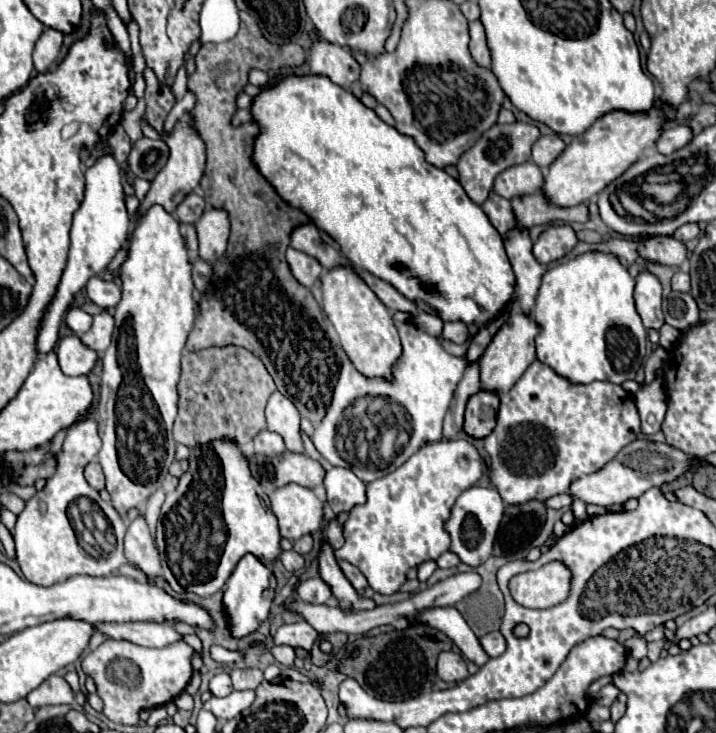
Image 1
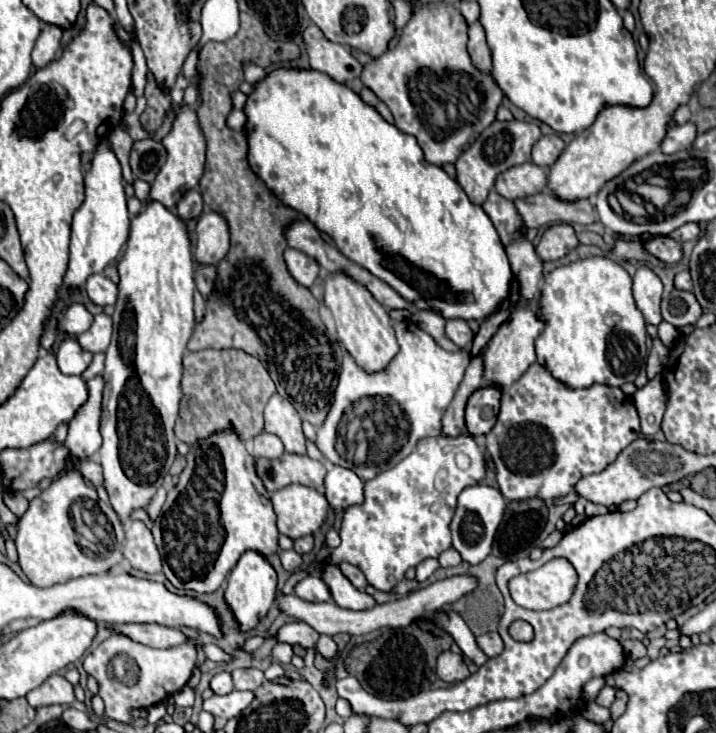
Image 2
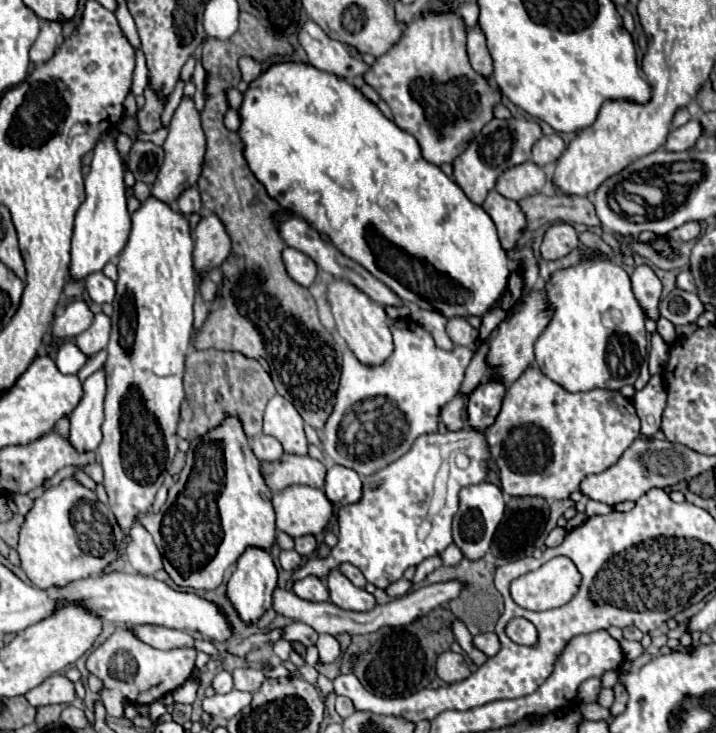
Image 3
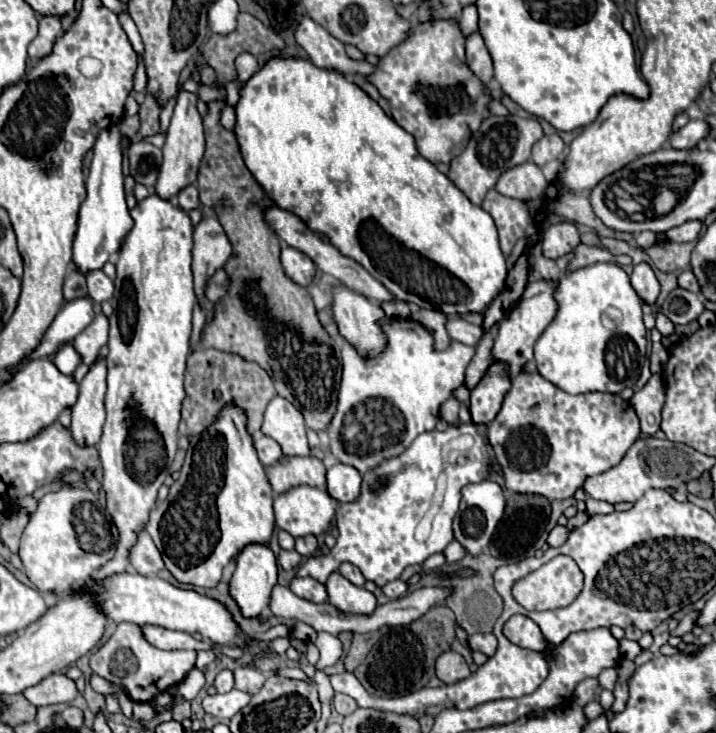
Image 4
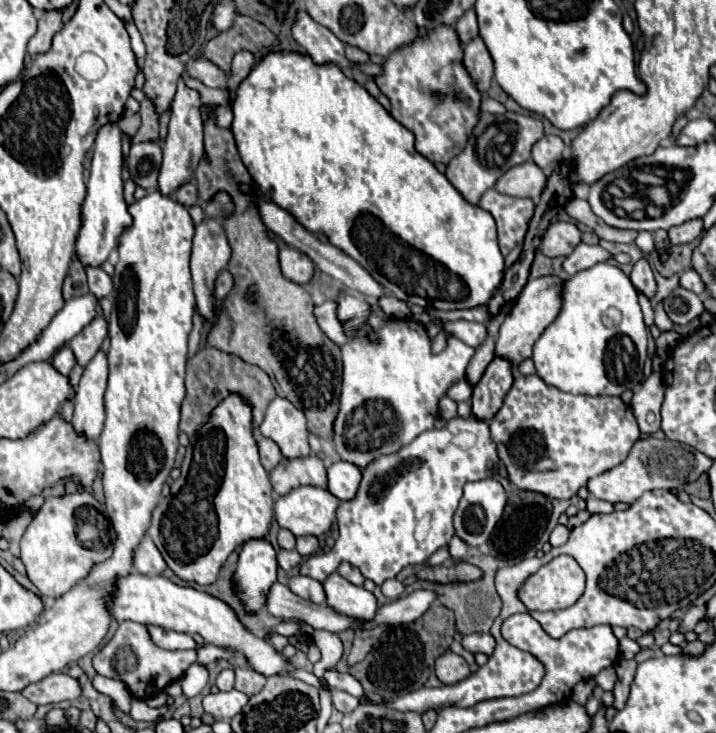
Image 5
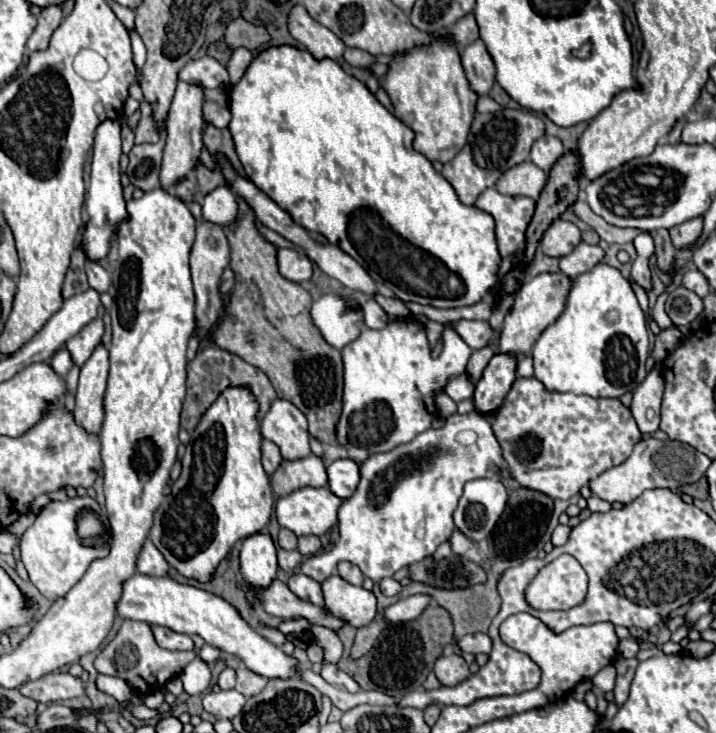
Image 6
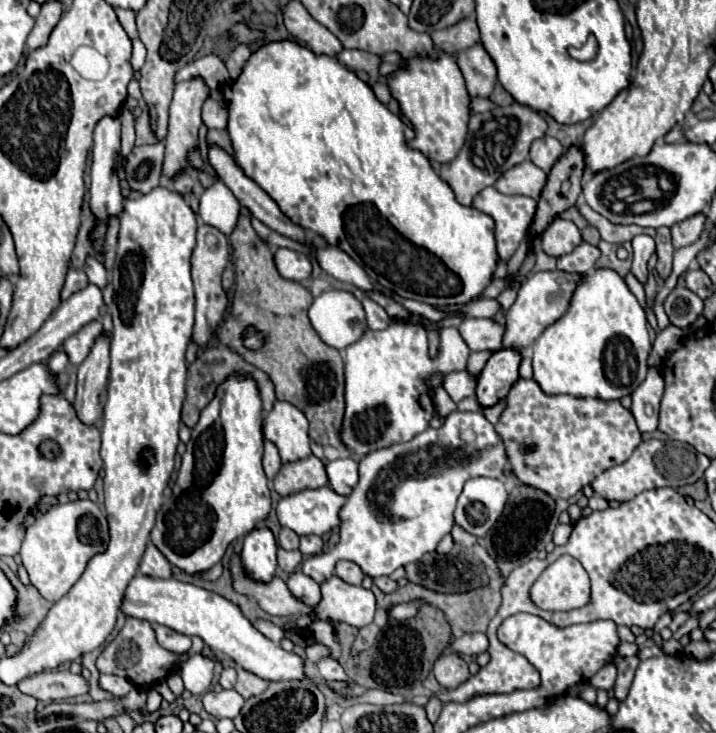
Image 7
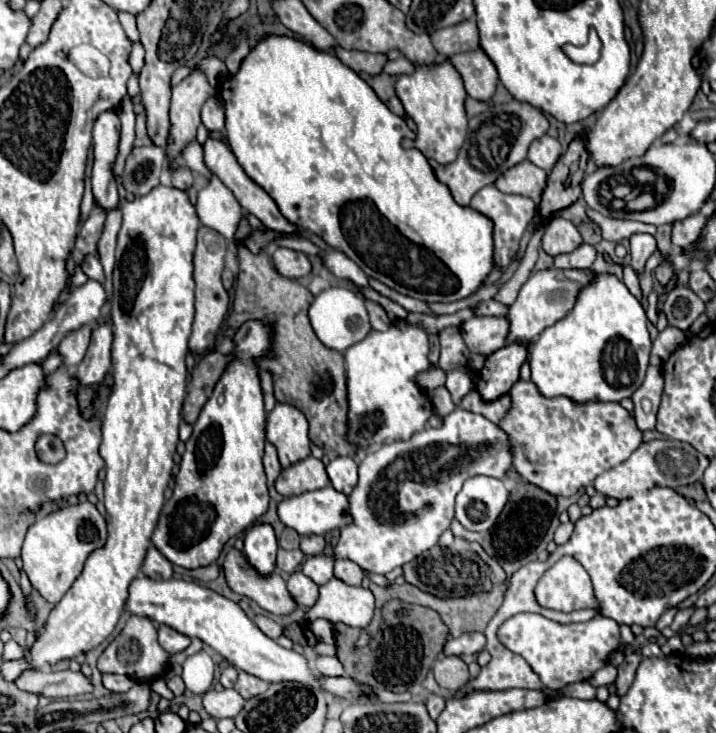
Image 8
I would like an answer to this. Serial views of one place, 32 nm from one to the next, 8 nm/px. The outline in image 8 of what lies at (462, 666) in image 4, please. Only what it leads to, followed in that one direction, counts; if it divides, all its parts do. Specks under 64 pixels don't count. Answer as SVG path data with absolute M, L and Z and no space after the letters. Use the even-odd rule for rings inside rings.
M446 656L446 658L436 660L434 678L440 684L440 688L444 688L452 694L452 692L464 688L464 684L468 684L470 674L468 674L468 666L464 664L462 658Z

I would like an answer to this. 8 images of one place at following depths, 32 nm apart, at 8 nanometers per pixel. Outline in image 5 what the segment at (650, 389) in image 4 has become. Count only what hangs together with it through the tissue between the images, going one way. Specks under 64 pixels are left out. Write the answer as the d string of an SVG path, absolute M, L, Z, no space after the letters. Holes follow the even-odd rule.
M652 372L636 390L632 398L632 412L642 434L654 434L660 428L660 406L664 400L664 380L660 372Z

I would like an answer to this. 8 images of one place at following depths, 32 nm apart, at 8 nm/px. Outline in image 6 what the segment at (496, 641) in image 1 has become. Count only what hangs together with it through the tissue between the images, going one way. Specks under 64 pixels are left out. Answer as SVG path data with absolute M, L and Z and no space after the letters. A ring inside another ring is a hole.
M468 634L468 636L462 636L460 640L456 640L456 644L458 644L458 648L462 650L462 652L468 652L468 654L480 654L480 652L484 652L484 654L490 654L490 648L492 648L492 642L490 642L490 638L488 638L488 634Z

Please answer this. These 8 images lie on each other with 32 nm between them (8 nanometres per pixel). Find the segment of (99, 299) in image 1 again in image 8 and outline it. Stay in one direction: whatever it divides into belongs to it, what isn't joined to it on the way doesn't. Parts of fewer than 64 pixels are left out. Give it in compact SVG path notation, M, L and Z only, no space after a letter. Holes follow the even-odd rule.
M94 254L84 256L84 260L82 260L82 272L84 272L88 278L92 278L92 280L104 282L104 270L102 270L102 264L100 264L98 256L94 256Z

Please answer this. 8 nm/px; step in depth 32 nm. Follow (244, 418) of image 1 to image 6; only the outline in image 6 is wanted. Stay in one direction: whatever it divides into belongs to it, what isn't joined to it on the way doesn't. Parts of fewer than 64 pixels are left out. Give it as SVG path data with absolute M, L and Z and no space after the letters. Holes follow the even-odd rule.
M204 346L202 350L198 350L196 358L192 362L188 362L188 380L186 380L186 398L184 398L184 406L182 406L182 428L186 428L188 432L192 432L196 428L196 424L200 422L200 416L204 414L204 410L218 398L218 394L230 386L230 384L248 384L258 402L260 402L260 412L258 412L258 418L262 418L272 400L276 398L276 392L274 392L274 386L270 384L268 376L258 370L256 366L244 362L240 356L228 352L228 350L222 350L218 346Z

